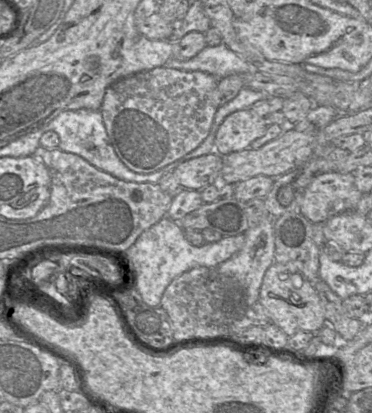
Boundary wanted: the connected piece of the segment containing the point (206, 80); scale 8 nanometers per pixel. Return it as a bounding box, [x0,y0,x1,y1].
[100,67,218,174]

